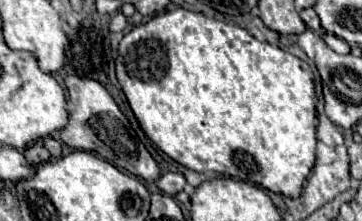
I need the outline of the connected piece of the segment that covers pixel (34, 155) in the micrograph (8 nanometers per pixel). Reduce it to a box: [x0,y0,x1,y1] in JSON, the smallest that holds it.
[23,142,49,166]

